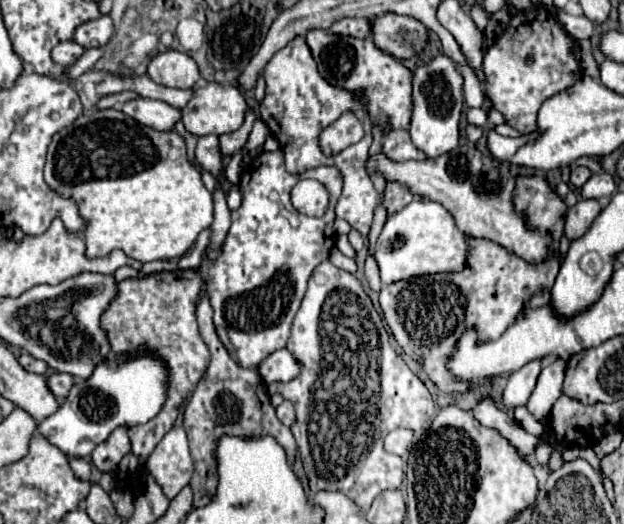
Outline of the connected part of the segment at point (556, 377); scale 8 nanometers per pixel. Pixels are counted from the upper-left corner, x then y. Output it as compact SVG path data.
M556 358L550 360L542 366L542 372L538 376L536 388L528 400L528 410L542 422L546 424L546 418L550 416L550 410L554 406L554 402L560 398L562 394L562 380L564 380L564 370L566 370L566 362Z

